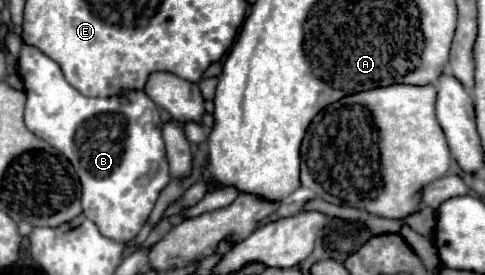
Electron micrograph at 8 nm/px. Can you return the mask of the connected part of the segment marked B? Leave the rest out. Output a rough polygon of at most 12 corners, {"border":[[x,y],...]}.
{"border":[[21,44],[25,126],[83,214],[133,240],[171,178],[143,90],[83,96]]}

